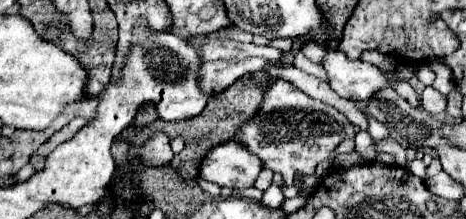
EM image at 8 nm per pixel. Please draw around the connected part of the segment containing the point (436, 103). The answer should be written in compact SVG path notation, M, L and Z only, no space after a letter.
M426 87L422 97L422 109L426 109L432 115L442 115L446 109L446 97L438 93L434 87Z

